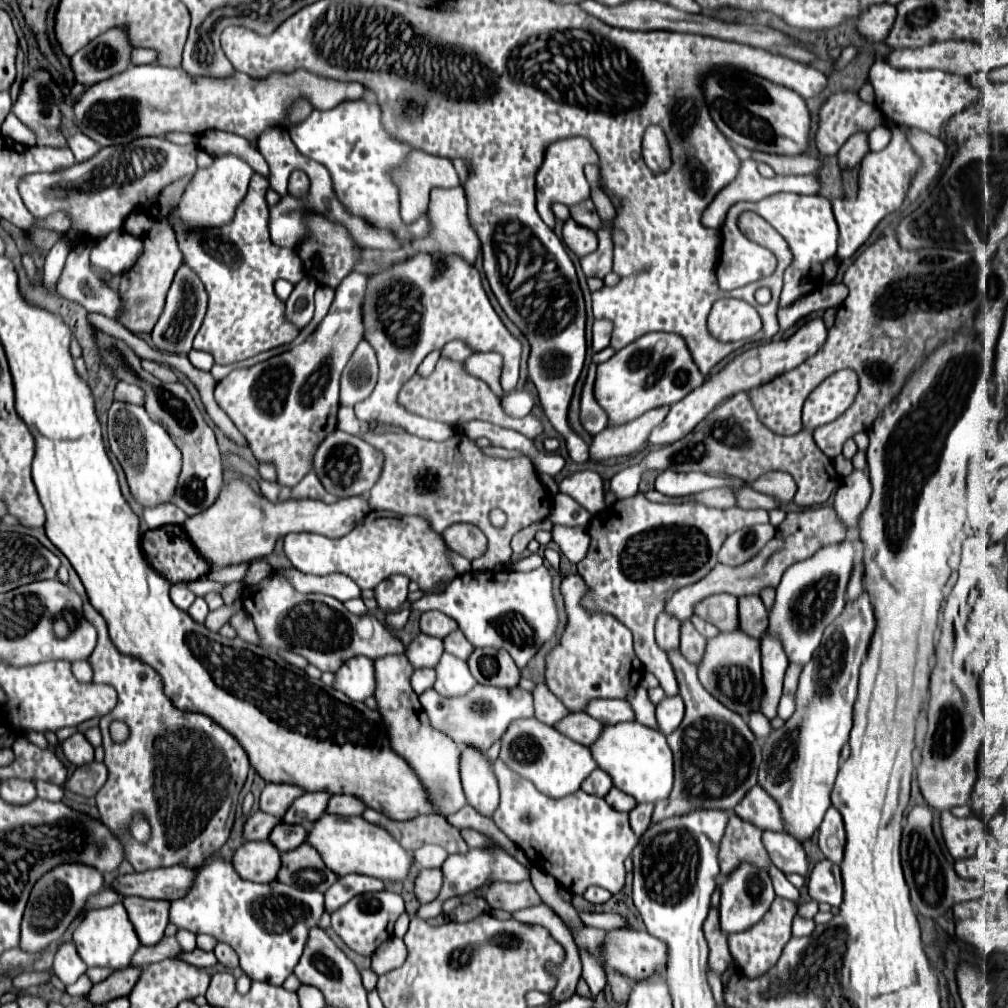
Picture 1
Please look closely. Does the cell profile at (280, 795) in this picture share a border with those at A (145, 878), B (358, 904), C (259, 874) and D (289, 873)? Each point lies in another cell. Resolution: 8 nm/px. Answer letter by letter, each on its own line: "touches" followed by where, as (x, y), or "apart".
A: apart
B: apart
C: apart
D: apart

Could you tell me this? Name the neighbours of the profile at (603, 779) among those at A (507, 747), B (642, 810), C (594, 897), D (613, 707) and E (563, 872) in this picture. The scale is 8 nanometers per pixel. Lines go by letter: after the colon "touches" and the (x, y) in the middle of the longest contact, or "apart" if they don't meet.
A: touches (588, 776)
B: apart
C: apart
D: apart
E: touches (591, 793)

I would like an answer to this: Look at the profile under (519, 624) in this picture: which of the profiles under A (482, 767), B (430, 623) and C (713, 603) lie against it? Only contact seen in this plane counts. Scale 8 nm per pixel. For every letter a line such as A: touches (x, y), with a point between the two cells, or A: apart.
A: apart
B: touches (445, 614)
C: apart

